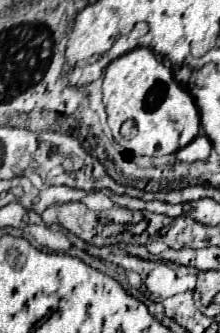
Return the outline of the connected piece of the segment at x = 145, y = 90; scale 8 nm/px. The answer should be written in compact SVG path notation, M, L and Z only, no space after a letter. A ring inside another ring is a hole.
M139 46L135 50L129 50L127 54L119 56L117 60L113 60L107 68L105 68L105 78L103 78L103 104L107 110L107 124L113 132L115 142L129 154L133 156L167 156L167 154L175 154L177 150L185 148L197 134L199 134L199 112L195 102L191 100L191 96L187 94L187 90L175 82L173 72L155 58L155 54L145 48ZM129 124L131 132L123 134L121 128Z

